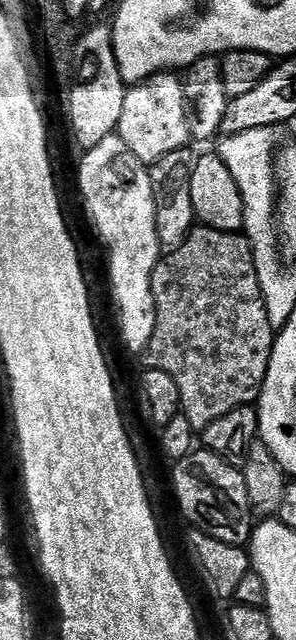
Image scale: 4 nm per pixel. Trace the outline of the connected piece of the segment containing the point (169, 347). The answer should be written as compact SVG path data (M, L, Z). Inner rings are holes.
M202 225L196 226L189 233L185 245L181 245L181 249L160 258L159 264L153 269L151 288L153 289L153 301L157 309L157 325L153 329L153 337L149 341L145 352L146 366L152 371L169 373L169 377L173 377L173 381L177 381L177 393L181 393L181 401L179 402L181 414L189 421L189 425L193 425L193 429L197 433L202 433L207 427L213 425L215 421L225 417L225 413L229 413L238 407L249 407L258 404L259 394L265 385L265 373L269 369L277 329L273 325L269 325L269 313L265 309L263 290L257 277L253 244L247 239L246 234L234 231L218 231L212 227Z

